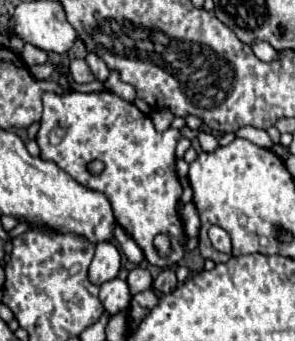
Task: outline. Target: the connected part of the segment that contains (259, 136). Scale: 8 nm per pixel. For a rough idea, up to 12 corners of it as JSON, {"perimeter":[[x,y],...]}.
{"perimeter":[[241,127],[237,137],[271,149],[271,137],[263,129]]}

